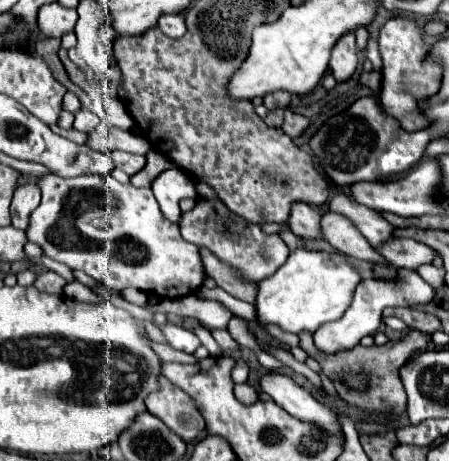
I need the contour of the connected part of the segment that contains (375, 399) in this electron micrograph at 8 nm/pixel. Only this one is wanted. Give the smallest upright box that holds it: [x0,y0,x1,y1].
[300,330,430,416]

